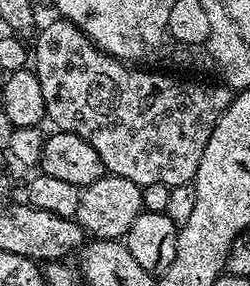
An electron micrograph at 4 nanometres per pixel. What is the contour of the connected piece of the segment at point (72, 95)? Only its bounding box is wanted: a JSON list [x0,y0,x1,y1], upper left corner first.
[32,19,230,187]

